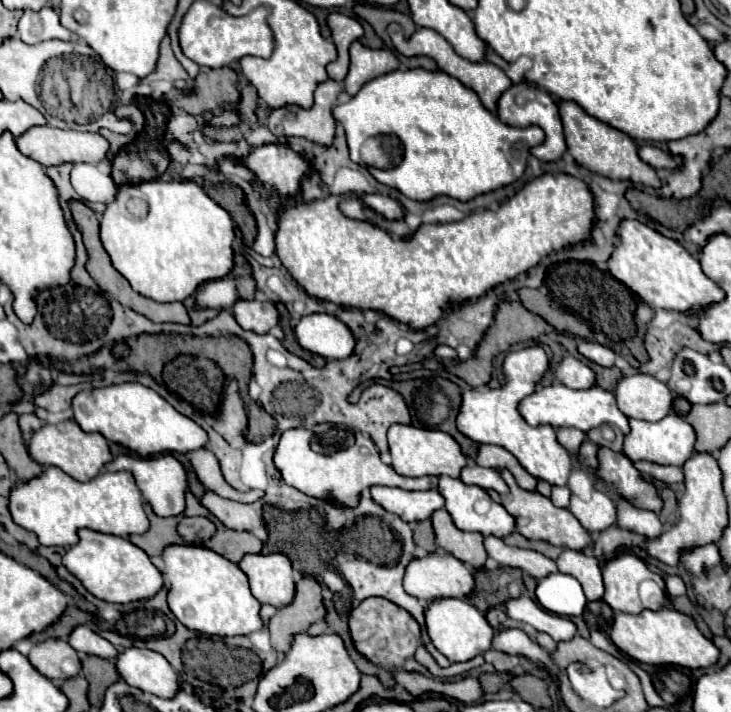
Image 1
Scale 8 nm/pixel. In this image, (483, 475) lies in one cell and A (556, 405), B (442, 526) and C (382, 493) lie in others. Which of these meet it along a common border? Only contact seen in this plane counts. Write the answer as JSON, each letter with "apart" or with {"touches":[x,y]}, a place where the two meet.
{"A":"apart","B":"apart","C":"apart"}

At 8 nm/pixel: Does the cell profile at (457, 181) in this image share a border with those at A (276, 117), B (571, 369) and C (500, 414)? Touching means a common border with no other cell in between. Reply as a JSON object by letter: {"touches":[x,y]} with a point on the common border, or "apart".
{"A":{"touches":[334,116]},"B":"apart","C":"apart"}

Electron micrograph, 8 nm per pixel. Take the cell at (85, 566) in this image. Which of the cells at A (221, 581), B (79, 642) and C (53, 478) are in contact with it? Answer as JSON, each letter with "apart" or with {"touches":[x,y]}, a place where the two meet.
{"A":{"touches":[163,576]},"B":"apart","C":{"touches":[96,531]}}

